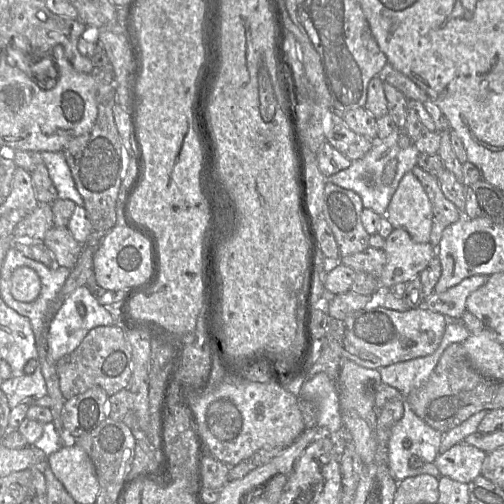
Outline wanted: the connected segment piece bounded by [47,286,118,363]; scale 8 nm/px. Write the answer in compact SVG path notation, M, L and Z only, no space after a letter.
M88 286L76 288L65 299L49 324L47 359L57 363L63 356L73 352L91 329L118 324L115 311L116 308L101 305L97 294Z

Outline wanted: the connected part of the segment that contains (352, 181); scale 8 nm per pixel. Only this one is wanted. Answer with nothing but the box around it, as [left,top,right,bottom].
[327,128,420,217]

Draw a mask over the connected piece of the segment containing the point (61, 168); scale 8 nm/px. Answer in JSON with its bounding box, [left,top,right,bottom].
[40,151,84,207]

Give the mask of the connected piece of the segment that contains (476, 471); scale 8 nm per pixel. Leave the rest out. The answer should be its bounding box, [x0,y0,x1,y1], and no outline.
[434,441,488,484]

